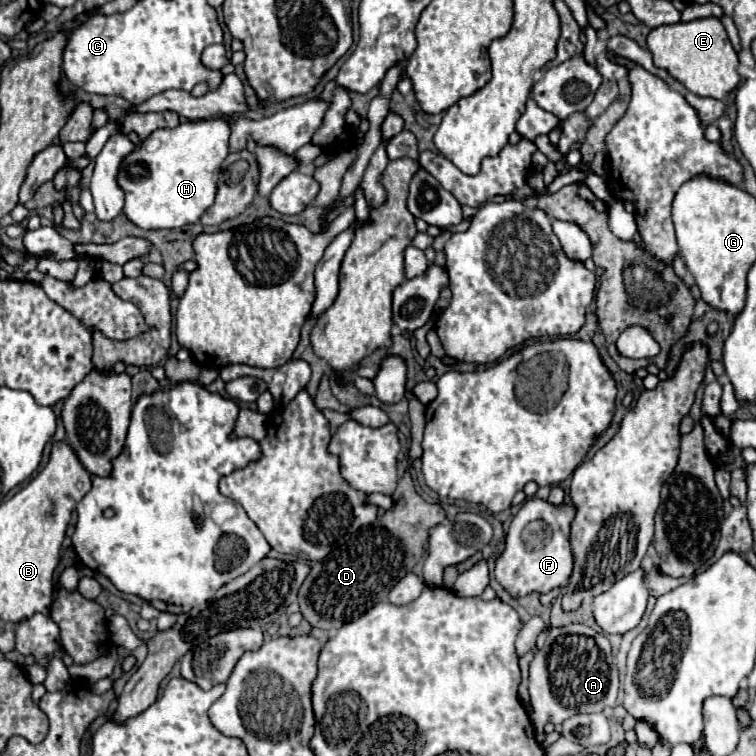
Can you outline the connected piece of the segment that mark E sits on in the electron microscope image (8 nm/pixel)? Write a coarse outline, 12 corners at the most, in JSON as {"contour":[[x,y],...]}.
{"contour":[[709,16],[653,28],[657,68],[723,100],[741,80],[725,26]]}

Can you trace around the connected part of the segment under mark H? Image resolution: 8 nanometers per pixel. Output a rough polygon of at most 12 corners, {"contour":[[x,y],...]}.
{"contour":[[229,120],[155,130],[121,162],[123,214],[195,224],[215,200]]}

